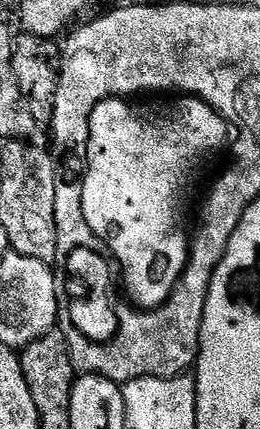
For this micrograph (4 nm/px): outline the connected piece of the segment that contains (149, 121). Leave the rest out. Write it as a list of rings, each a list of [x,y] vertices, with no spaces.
[[[182,96],[177,99],[171,106],[166,106],[163,110],[149,110],[146,106],[126,106],[130,105],[124,98],[105,98],[100,104],[96,104],[96,108],[90,117],[90,143],[88,144],[88,167],[82,183],[82,215],[88,224],[90,234],[98,237],[104,245],[105,249],[119,262],[120,265],[126,266],[122,270],[122,274],[126,277],[126,290],[130,293],[129,301],[135,307],[144,310],[156,310],[163,306],[170,299],[172,292],[177,288],[178,282],[182,279],[182,274],[186,271],[186,265],[190,259],[190,244],[192,241],[191,231],[186,231],[186,205],[190,202],[190,193],[194,190],[194,181],[198,178],[198,173],[202,170],[202,165],[209,158],[214,158],[222,149],[227,149],[228,143],[232,138],[232,127],[226,119],[220,117],[209,104],[202,98],[193,96]]]

